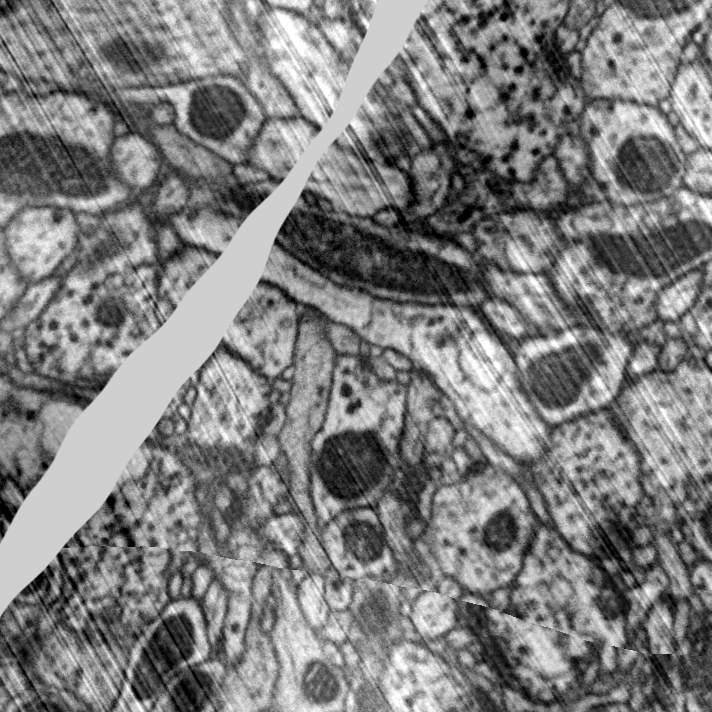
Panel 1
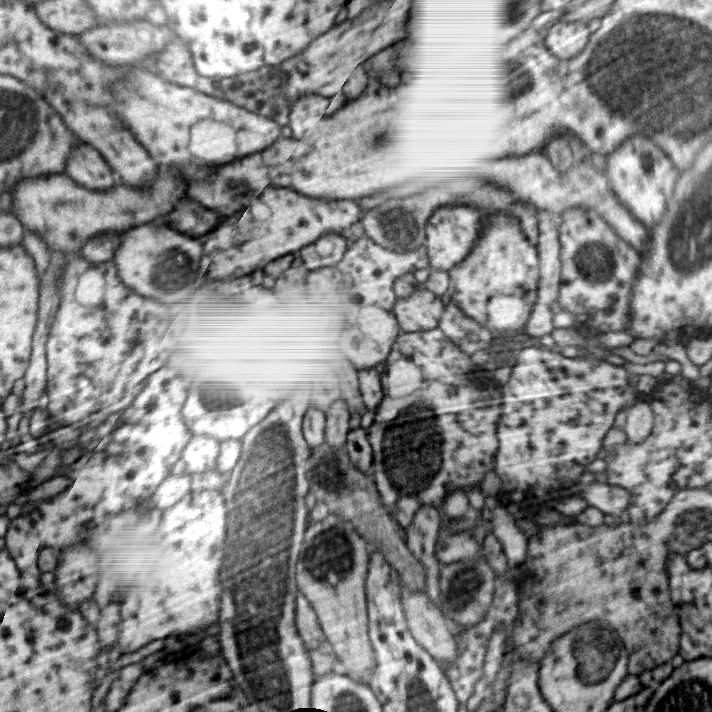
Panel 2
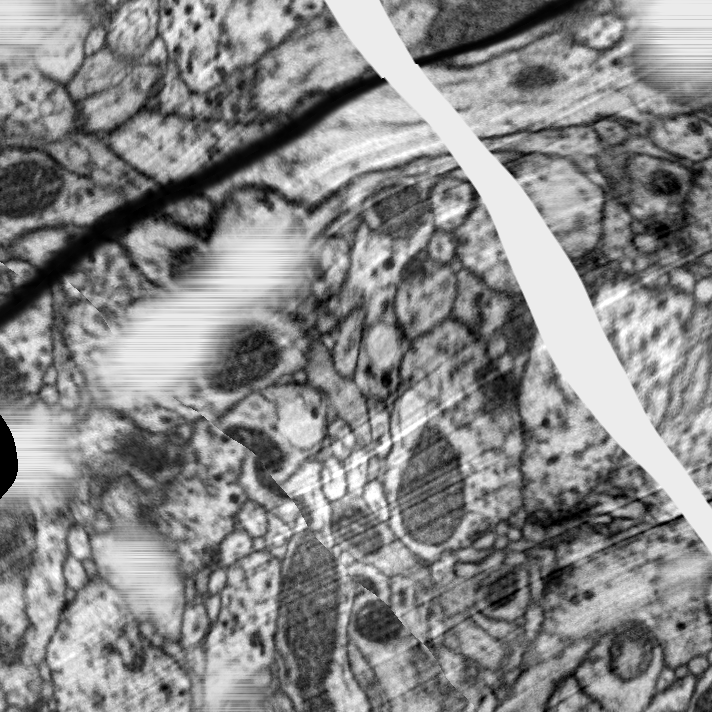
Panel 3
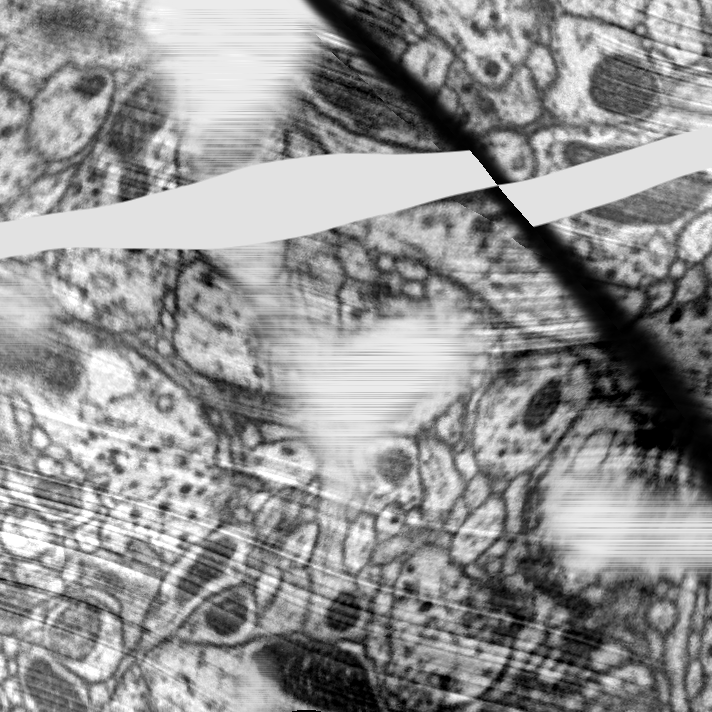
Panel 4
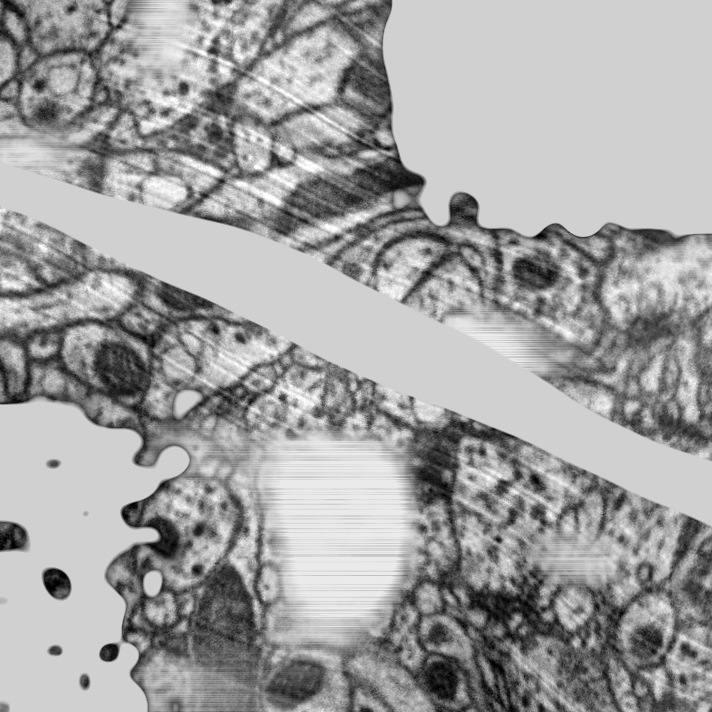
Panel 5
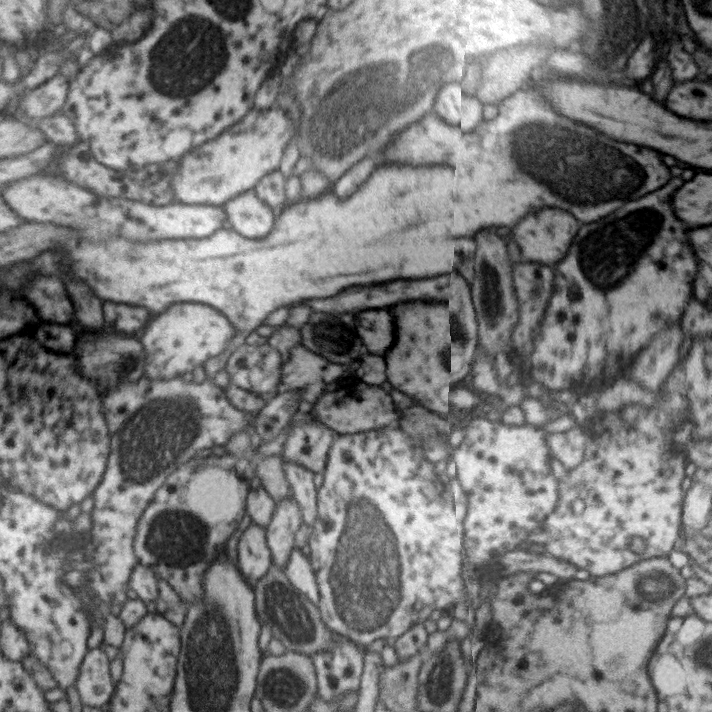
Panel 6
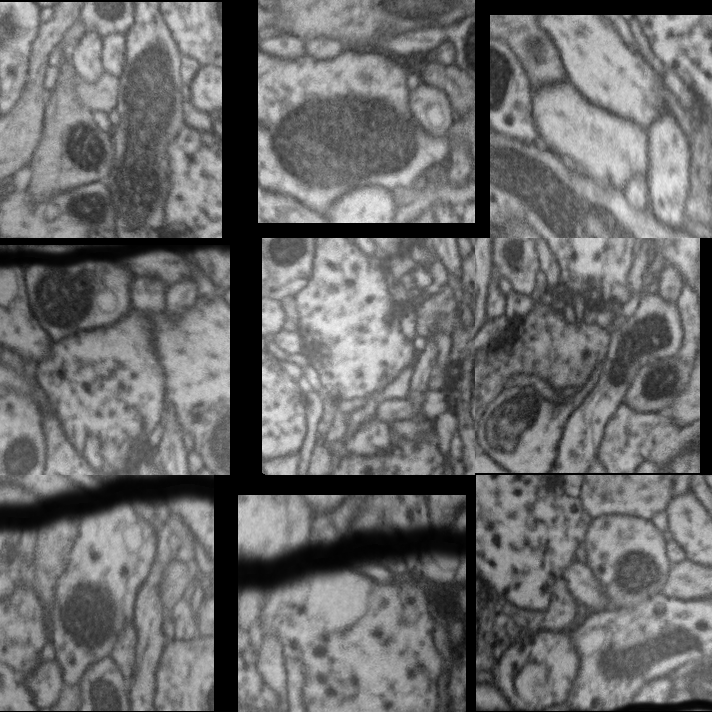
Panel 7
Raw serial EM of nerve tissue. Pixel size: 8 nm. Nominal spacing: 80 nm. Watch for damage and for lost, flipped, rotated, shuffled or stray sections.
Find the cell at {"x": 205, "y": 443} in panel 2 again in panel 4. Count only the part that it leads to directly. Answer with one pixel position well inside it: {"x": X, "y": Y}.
{"x": 481, "y": 529}

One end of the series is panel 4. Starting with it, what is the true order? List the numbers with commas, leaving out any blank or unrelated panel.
4, 1, 7, 5, 2, 3, 6

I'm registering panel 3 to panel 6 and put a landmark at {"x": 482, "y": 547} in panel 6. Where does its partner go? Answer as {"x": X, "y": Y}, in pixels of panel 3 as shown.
{"x": 548, "y": 491}

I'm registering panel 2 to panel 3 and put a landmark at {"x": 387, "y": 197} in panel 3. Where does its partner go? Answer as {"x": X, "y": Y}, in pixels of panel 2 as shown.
{"x": 389, "y": 215}

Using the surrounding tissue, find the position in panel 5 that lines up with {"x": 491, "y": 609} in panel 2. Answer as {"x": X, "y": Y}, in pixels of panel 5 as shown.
{"x": 477, "y": 697}

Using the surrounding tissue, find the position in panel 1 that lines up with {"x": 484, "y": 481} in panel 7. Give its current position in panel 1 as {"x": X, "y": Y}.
{"x": 484, "y": 59}

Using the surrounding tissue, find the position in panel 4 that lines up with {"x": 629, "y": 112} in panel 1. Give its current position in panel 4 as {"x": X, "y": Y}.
{"x": 604, "y": 32}

